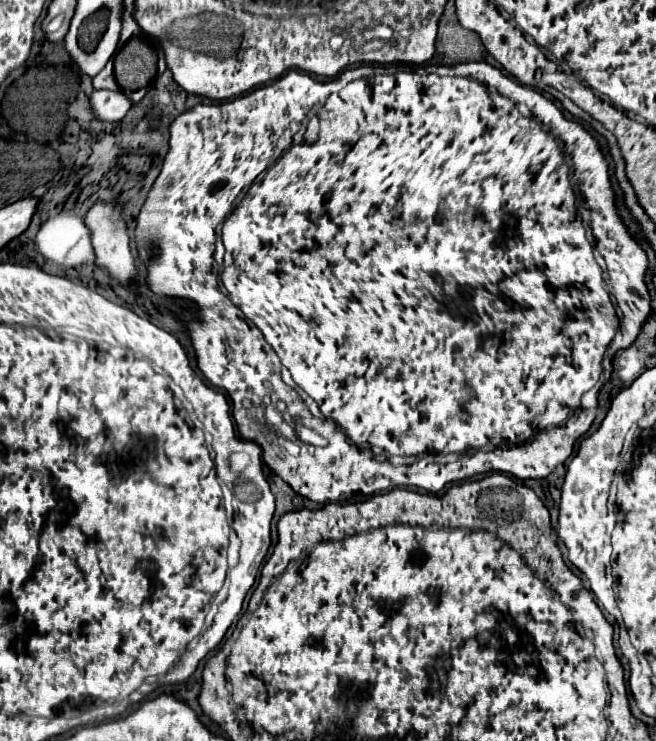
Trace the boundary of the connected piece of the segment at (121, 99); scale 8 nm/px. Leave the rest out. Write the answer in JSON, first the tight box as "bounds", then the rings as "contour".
{"bounds":[90,89,134,121],"contour":[[[98,89],[90,97],[92,109],[98,119],[102,121],[122,121],[134,101],[126,97],[122,91],[108,91],[108,89]]]}

